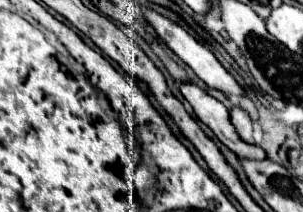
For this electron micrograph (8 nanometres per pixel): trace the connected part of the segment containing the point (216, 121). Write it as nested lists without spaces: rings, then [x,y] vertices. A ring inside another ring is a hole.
[[[194,83],[180,85],[180,91],[192,105],[196,117],[202,123],[206,123],[214,131],[214,135],[240,159],[258,159],[258,161],[266,159],[266,151],[262,151],[260,145],[250,145],[238,137],[224,103],[220,103],[218,99],[214,99]]]

